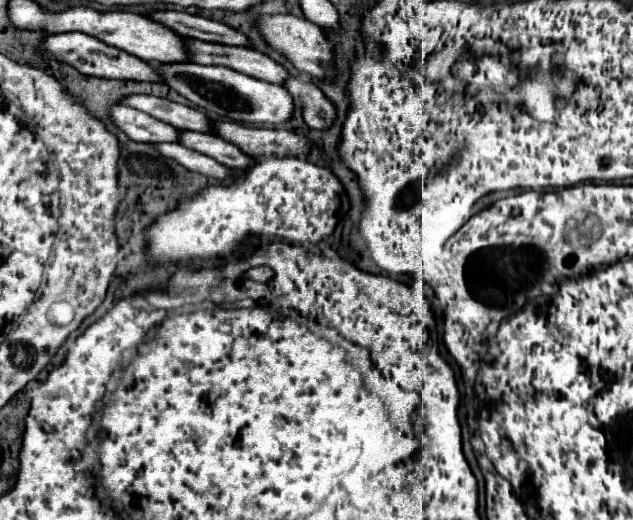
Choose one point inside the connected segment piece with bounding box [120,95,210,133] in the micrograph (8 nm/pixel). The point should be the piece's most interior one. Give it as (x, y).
(180, 116)

